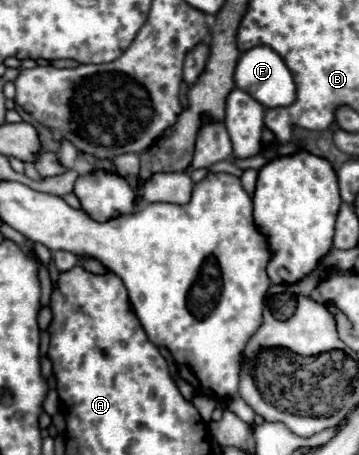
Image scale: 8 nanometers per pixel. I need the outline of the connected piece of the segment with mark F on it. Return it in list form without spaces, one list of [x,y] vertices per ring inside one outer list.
[[[256,46],[248,52],[244,52],[238,60],[234,82],[240,90],[252,94],[264,108],[278,108],[278,106],[290,106],[296,100],[296,86],[292,80],[292,72],[286,68],[280,54],[276,54],[270,46]]]

